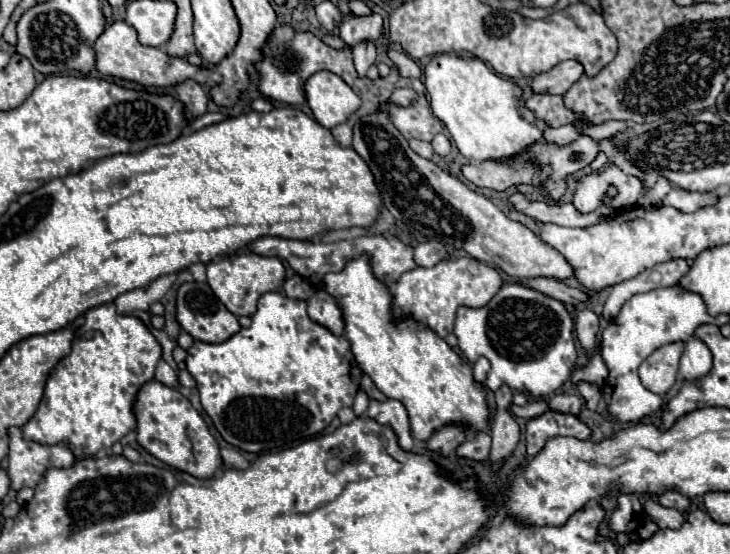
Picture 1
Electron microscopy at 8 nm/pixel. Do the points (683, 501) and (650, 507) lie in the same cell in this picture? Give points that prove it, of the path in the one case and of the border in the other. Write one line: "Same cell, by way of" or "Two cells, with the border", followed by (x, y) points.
Two cells, with the border (659, 502), (661, 506), (667, 508), (674, 508), (675, 510), (678, 510), (679, 512), (683, 513)

